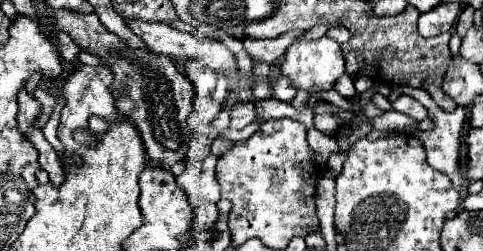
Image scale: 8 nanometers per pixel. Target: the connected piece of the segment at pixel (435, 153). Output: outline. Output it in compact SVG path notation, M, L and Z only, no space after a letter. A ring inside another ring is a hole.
M401 86L401 88L403 88L403 94L415 98L417 102L421 102L421 104L429 110L429 118L431 118L433 124L435 124L435 126L433 126L431 130L427 130L427 132L417 132L417 138L421 138L421 144L425 144L425 152L427 152L429 164L431 164L435 170L447 174L447 176L451 178L453 186L455 186L457 190L461 190L461 186L465 184L465 178L463 178L463 172L459 170L459 138L461 138L463 122L465 122L465 118L467 118L467 110L465 110L463 106L457 106L457 110L445 112L445 110L441 110L441 108L433 102L433 98L431 98L425 90L421 90L421 88L411 88L411 86Z

